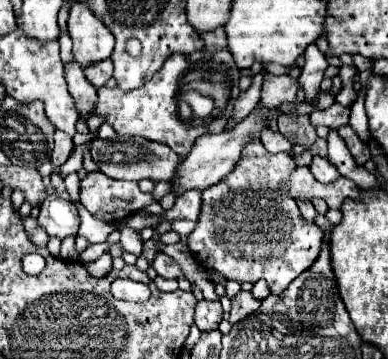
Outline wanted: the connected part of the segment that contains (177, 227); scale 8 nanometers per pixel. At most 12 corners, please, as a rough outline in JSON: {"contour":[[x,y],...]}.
{"contour":[[191,220],[171,222],[171,230],[181,238],[193,232],[195,222]]}

